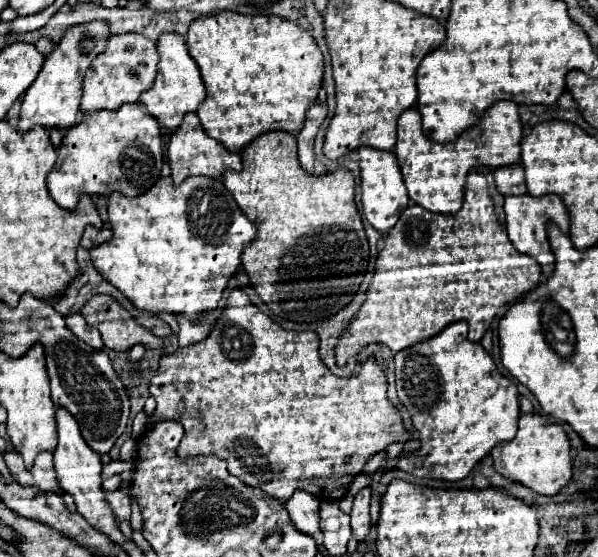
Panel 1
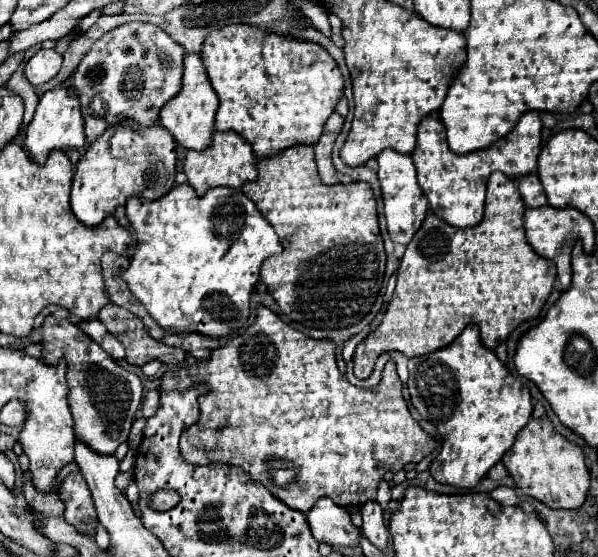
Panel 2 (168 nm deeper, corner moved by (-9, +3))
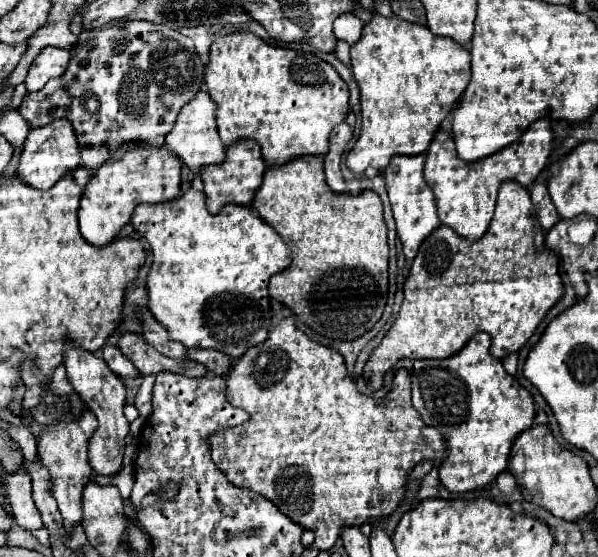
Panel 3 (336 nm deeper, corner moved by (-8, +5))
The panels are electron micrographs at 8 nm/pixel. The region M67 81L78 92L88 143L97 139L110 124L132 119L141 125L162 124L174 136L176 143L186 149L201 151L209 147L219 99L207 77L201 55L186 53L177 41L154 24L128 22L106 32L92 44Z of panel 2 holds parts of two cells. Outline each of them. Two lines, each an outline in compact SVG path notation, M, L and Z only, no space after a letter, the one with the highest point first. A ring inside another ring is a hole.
M141 21L128 22L101 36L67 79L80 98L86 141L93 142L110 124L122 120L157 123L162 105L181 88L185 53L167 32Z
M188 52L182 57L181 88L178 89L177 95L162 105L158 112L157 122L171 132L176 143L186 149L201 151L209 147L218 106L217 93L207 77L200 53Z

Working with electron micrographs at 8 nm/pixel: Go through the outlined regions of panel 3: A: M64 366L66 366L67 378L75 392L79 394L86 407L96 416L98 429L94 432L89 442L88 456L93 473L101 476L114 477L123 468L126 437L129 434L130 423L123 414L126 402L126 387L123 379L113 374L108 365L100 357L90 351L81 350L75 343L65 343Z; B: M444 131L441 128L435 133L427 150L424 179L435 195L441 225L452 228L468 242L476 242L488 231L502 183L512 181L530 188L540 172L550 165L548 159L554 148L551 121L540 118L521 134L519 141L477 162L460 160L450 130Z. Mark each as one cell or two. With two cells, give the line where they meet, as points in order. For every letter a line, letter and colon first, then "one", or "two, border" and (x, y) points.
A: one
B: one

